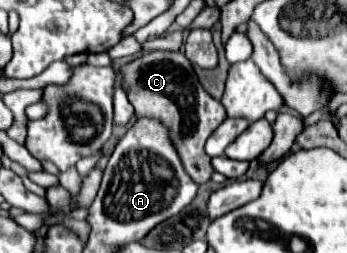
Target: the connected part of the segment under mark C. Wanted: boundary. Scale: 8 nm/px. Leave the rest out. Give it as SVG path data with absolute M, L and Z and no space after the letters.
M148 51L140 59L124 65L122 75L122 87L126 89L128 99L134 105L138 117L160 119L170 129L170 137L176 145L176 151L182 159L186 173L196 183L210 181L214 169L210 157L204 151L204 145L206 139L214 133L214 129L226 119L226 111L220 101L212 99L204 91L186 55L170 51Z

